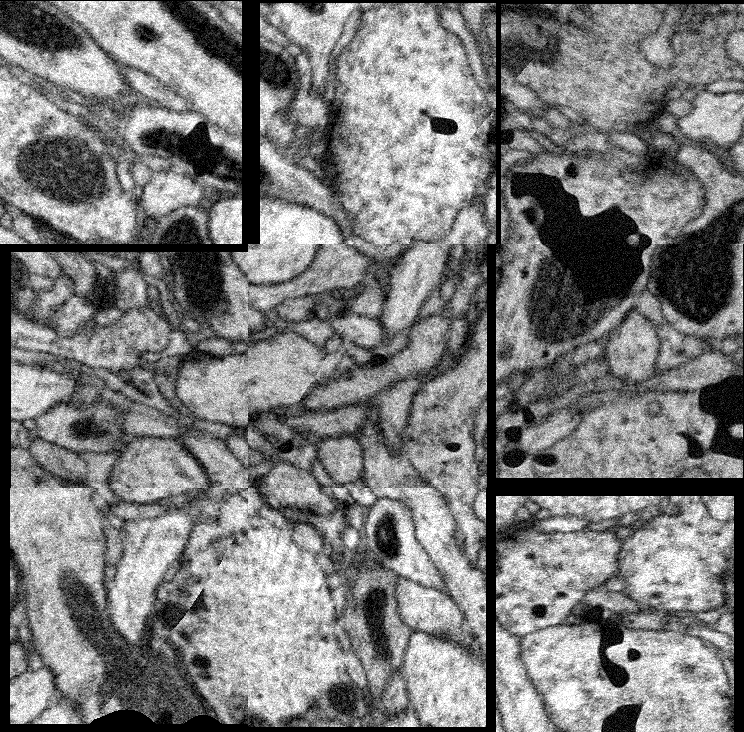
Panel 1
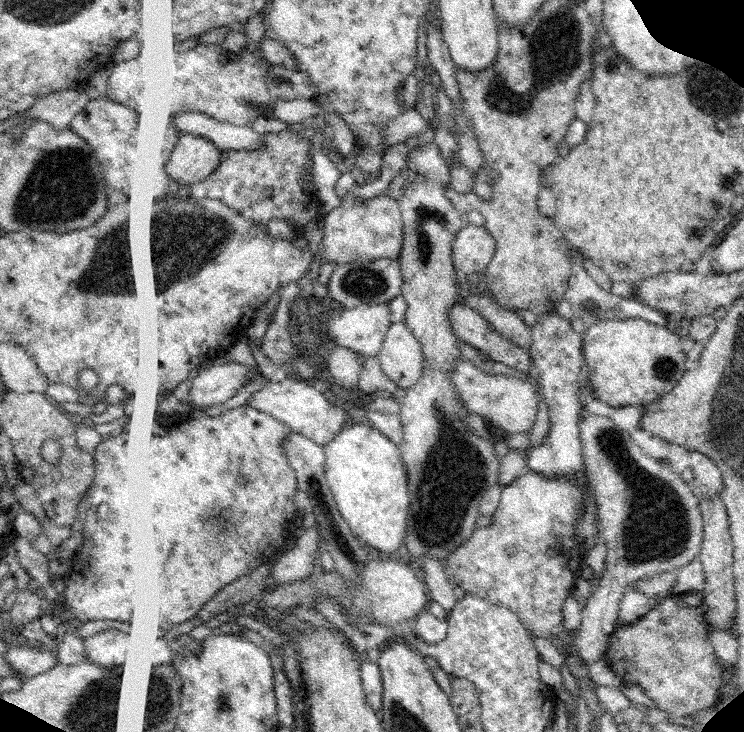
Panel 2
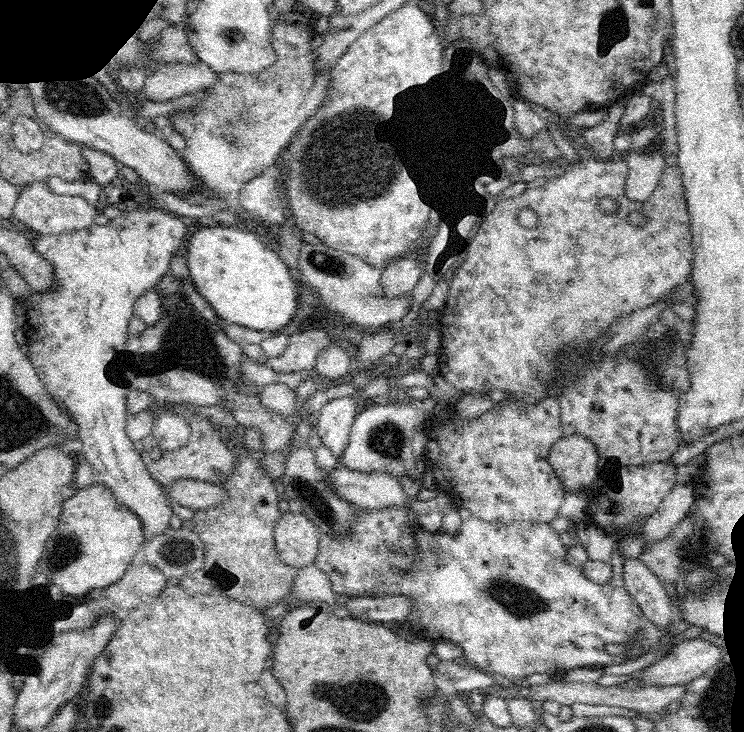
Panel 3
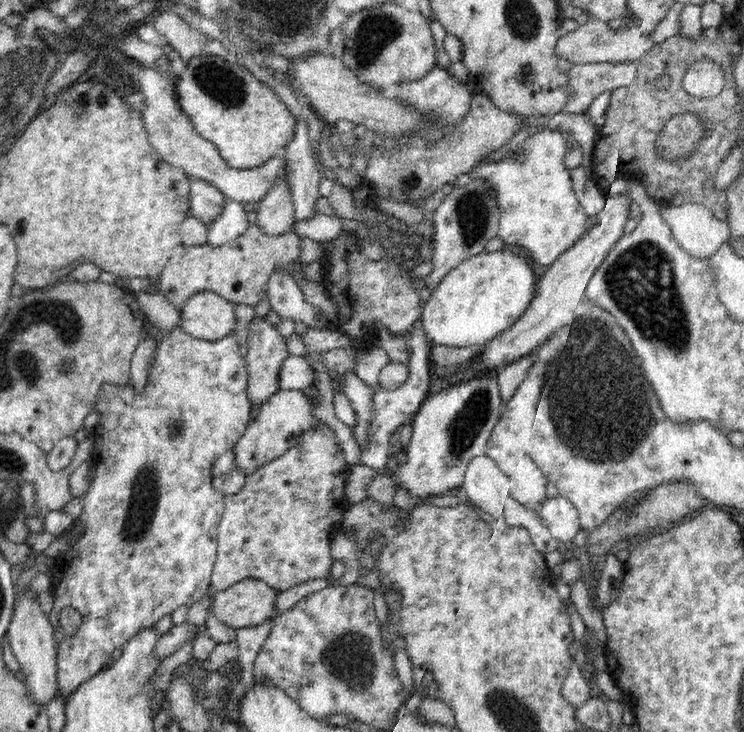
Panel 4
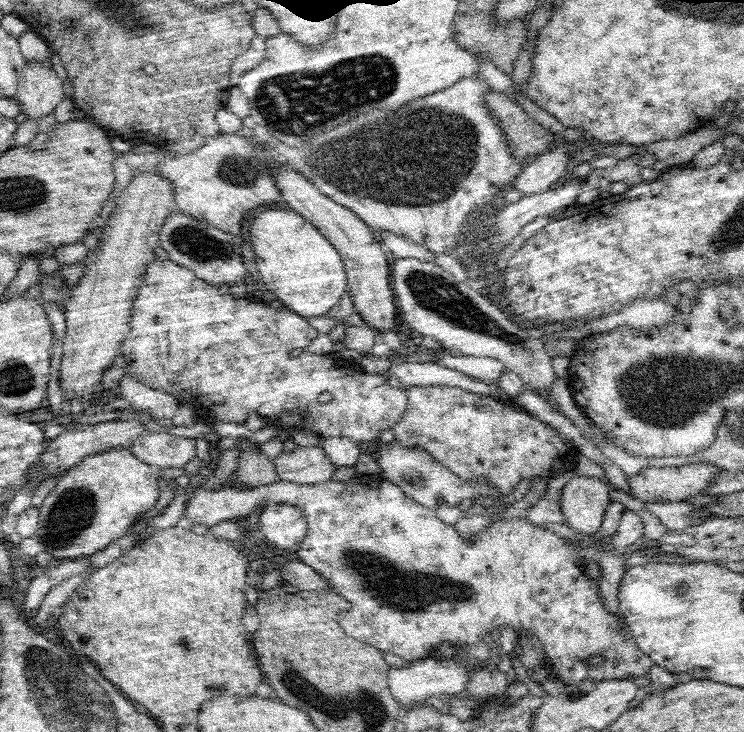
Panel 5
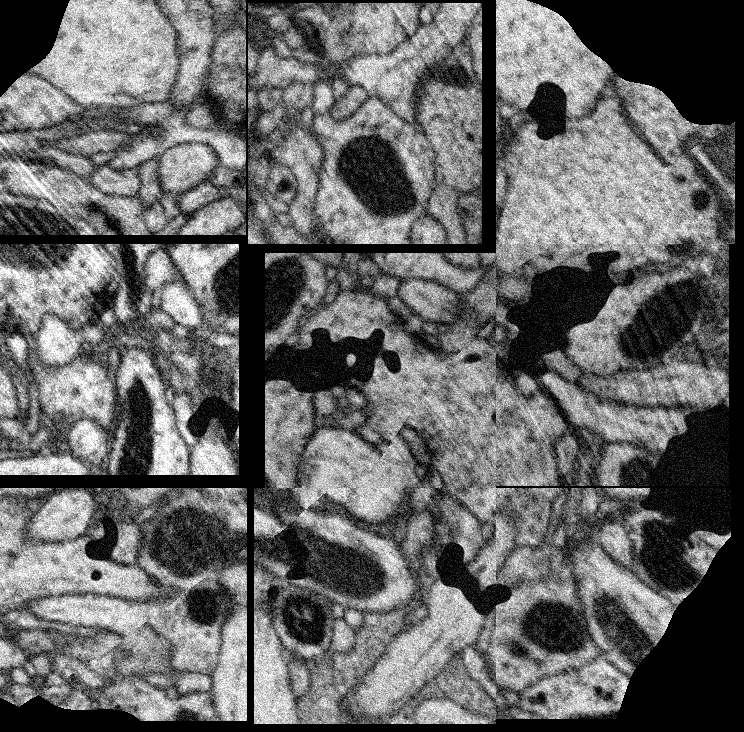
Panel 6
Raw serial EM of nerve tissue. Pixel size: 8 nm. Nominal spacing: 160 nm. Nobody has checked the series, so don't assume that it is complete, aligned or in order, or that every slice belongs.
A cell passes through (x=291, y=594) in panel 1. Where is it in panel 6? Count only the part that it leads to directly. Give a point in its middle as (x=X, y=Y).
(x=597, y=206)

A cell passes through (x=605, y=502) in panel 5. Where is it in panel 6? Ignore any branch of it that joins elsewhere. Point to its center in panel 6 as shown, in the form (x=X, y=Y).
(x=186, y=166)

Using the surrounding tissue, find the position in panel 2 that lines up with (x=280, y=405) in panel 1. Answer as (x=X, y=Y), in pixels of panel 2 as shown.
(x=448, y=335)

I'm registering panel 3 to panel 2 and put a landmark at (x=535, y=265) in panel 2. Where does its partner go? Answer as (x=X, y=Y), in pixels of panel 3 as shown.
(x=243, y=553)

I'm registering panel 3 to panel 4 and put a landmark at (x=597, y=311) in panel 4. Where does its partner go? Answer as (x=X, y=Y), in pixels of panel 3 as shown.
(x=258, y=170)

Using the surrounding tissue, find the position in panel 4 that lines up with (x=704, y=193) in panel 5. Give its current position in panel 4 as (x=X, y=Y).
(x=551, y=682)

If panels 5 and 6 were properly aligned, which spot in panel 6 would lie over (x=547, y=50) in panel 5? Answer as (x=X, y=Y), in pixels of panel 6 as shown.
(x=36, y=592)

